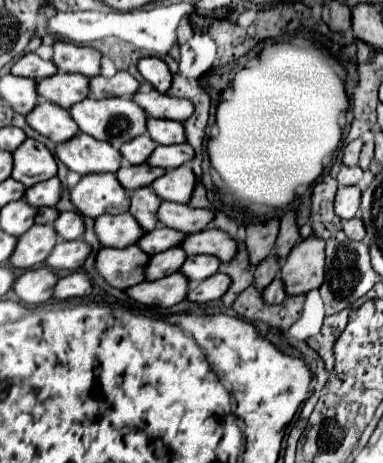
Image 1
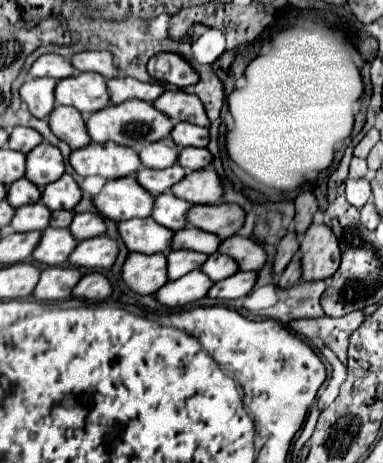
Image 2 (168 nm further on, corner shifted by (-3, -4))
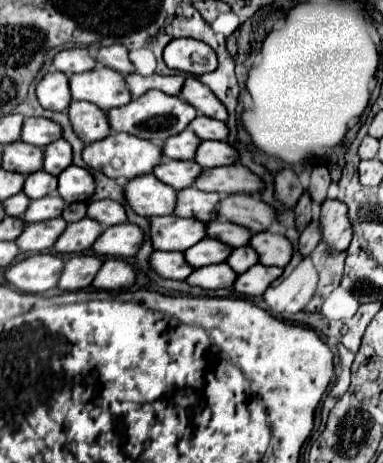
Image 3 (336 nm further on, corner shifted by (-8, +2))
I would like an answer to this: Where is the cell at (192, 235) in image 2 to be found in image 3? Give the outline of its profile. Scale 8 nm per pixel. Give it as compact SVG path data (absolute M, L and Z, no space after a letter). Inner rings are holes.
M212 220L208 222L208 238L216 238L232 248L240 248L240 246L248 246L252 232L228 220Z

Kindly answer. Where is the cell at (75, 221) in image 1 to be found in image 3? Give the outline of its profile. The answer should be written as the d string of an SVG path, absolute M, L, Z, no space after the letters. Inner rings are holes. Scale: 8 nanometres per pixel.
M98 200L88 204L88 216L98 220L102 226L114 226L126 222L126 210L114 200Z

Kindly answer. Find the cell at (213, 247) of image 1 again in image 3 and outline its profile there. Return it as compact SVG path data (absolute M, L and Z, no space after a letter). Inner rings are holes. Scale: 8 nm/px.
M260 232L252 236L250 246L260 254L260 264L264 266L284 268L294 254L292 242L284 234L274 234L274 232Z

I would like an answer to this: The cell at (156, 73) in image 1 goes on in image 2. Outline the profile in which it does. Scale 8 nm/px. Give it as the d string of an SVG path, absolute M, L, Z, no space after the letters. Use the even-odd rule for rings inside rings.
M161 52L155 54L149 62L147 62L147 72L161 84L169 84L175 88L185 88L195 84L197 76L193 72L193 68L179 56L179 54L171 54L171 52Z

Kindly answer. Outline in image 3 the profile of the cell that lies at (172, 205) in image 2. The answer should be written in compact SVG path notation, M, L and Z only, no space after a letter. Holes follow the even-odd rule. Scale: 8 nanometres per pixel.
M194 186L178 192L178 204L174 214L184 218L198 218L202 222L210 222L218 218L218 202L220 194L208 194Z

